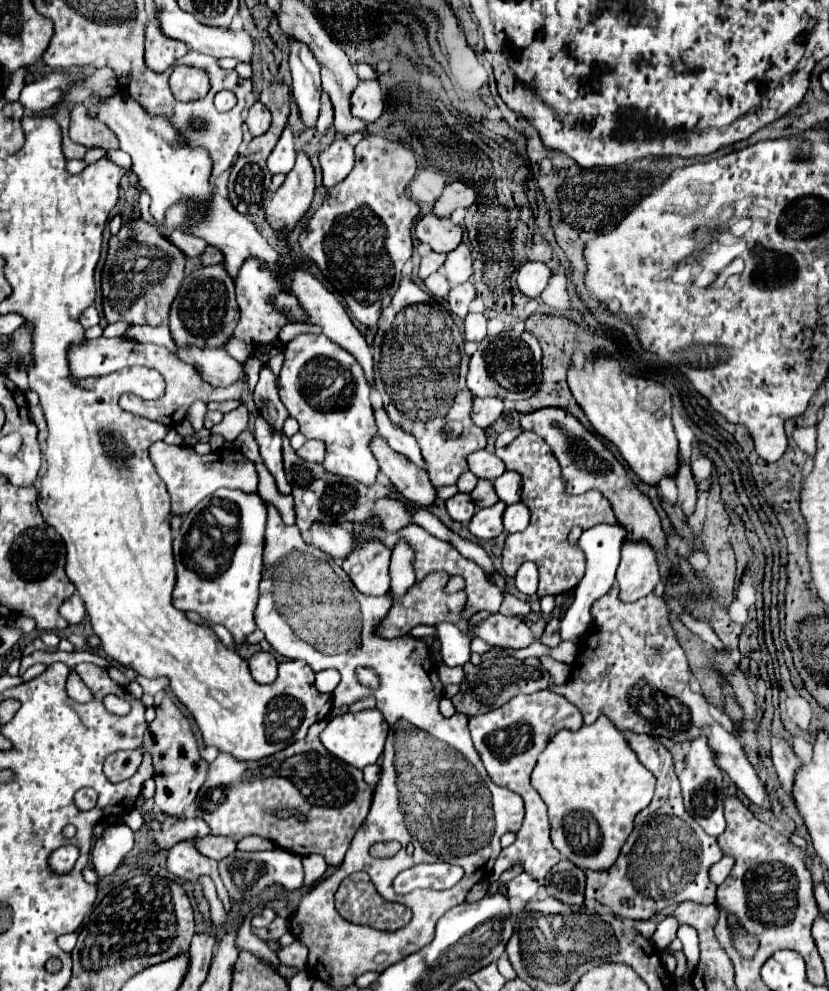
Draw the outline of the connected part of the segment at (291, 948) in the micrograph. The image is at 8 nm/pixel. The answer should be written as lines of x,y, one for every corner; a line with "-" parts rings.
295,940
293,944
289,944
289,946
285,946
281,950
281,962
289,964
289,966
295,966
297,970
305,970
307,968
307,956
309,956
309,950
299,940

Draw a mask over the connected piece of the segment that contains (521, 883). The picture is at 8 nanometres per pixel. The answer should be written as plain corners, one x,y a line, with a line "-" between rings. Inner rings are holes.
521,872
507,884
507,892
521,900
531,900
537,894
537,888
539,888
539,882
531,878
527,872

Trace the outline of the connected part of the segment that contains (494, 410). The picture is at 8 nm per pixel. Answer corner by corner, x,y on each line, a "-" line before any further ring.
475,398
471,420
481,428
489,428
501,416
501,412
503,412
501,398

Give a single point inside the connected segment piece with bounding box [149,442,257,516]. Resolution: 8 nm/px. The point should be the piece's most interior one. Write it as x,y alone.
190,478

